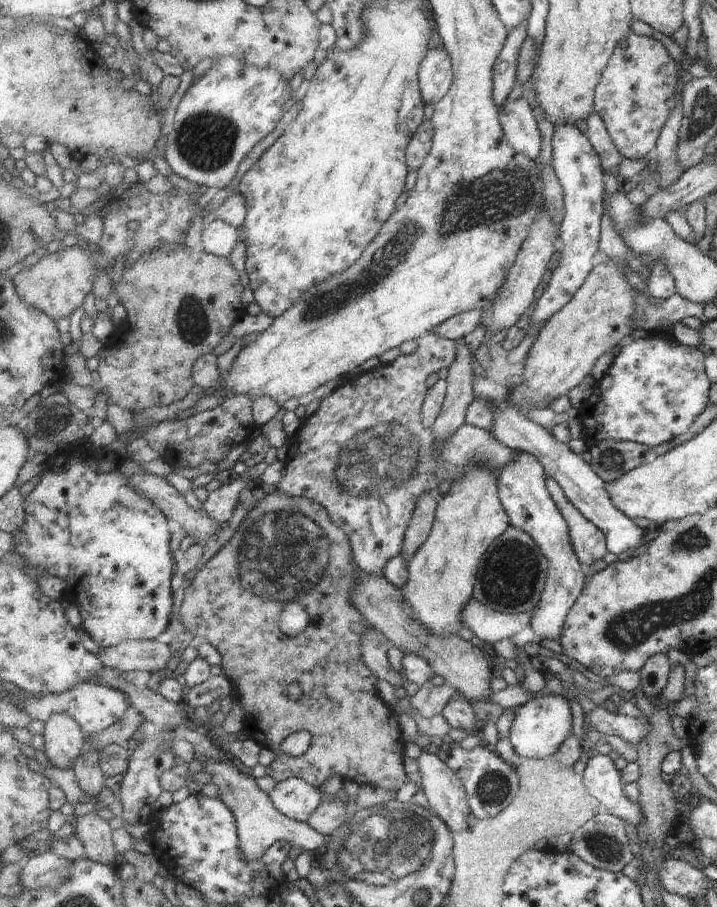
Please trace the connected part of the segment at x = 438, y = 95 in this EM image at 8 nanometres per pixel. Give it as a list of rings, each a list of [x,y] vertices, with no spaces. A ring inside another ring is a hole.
[[[429,48],[420,67],[420,88],[424,102],[437,105],[453,87],[452,55],[444,49]]]

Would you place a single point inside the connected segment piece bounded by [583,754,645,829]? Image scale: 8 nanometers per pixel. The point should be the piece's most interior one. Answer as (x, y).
(603, 781)

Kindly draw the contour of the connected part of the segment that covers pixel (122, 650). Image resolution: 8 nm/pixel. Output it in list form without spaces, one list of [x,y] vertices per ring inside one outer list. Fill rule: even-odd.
[[[133,640],[115,648],[100,648],[98,656],[104,667],[117,671],[146,671],[150,674],[165,668],[170,658],[176,656],[167,644],[157,640]]]

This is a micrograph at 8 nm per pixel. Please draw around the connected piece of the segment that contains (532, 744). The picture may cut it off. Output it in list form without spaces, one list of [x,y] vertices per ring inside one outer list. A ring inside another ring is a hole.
[[[550,692],[529,700],[515,714],[508,738],[517,756],[534,760],[549,758],[561,749],[561,744],[573,732],[573,710],[569,702]]]

